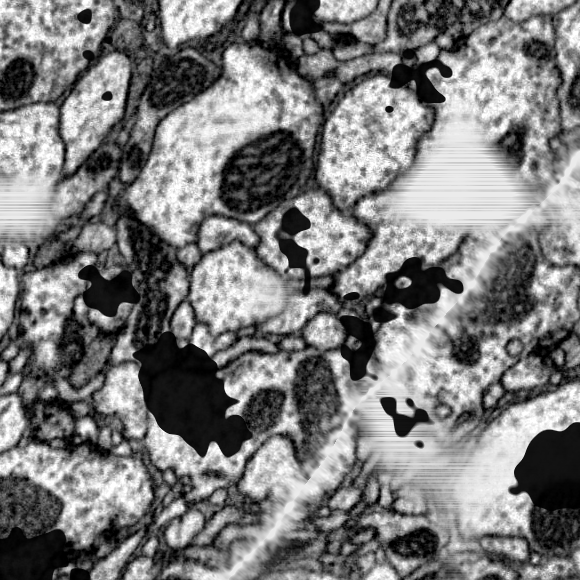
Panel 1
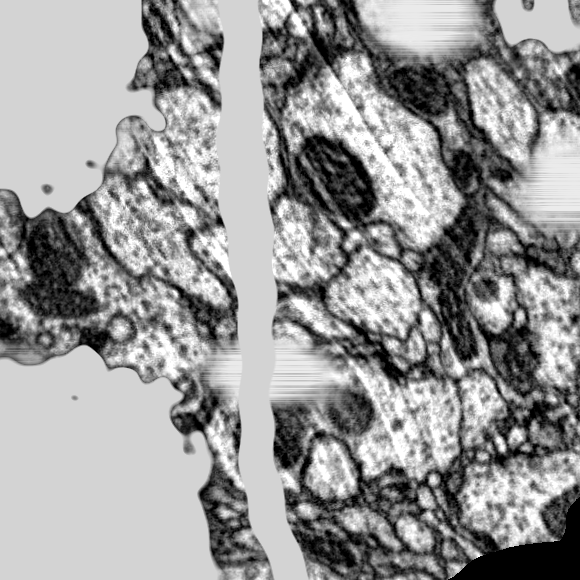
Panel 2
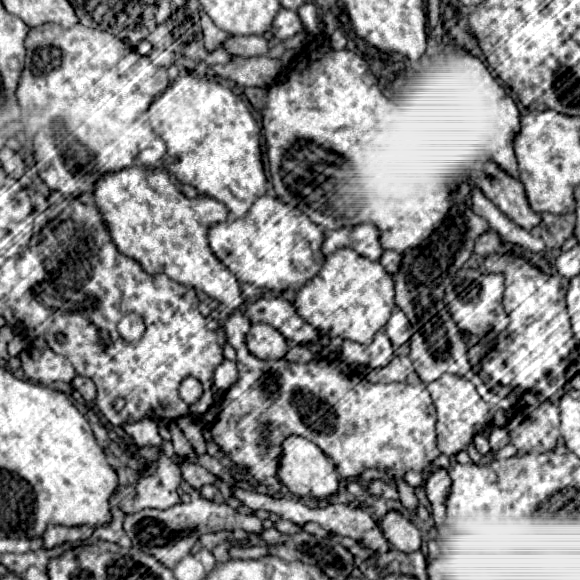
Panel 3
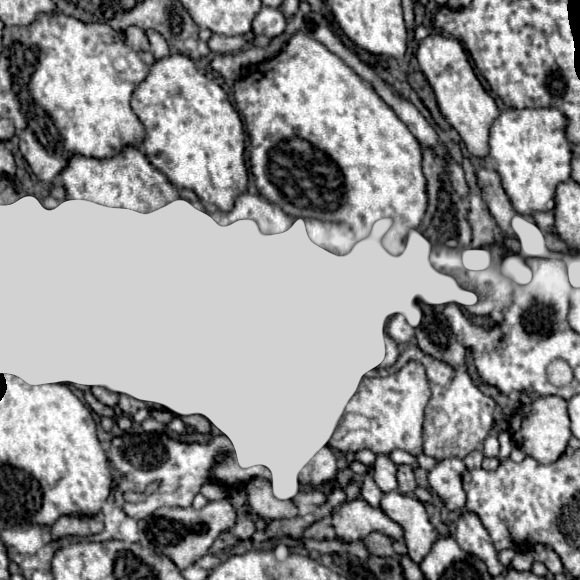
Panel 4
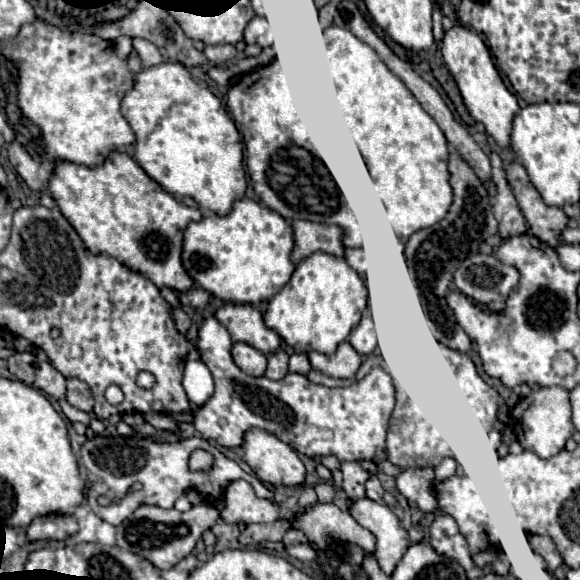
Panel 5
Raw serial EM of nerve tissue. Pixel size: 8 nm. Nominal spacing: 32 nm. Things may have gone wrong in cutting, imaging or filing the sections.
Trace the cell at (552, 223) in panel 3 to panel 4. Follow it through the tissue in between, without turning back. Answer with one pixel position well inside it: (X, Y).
(546, 222)

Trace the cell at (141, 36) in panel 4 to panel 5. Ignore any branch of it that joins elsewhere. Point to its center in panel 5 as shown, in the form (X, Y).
(124, 47)

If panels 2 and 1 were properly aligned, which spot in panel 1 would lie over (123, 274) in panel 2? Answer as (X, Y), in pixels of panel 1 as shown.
(451, 264)

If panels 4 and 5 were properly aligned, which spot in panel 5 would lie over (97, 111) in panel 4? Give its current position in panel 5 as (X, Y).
(86, 122)

